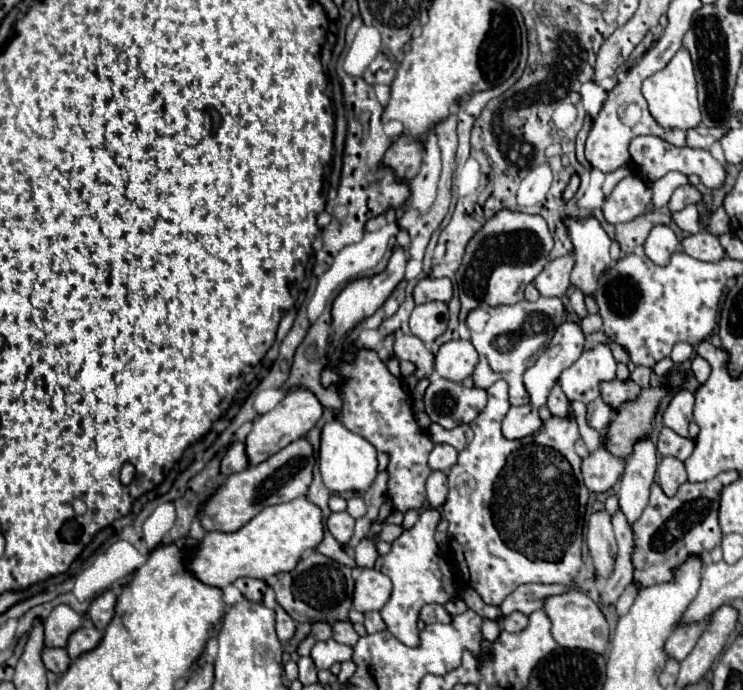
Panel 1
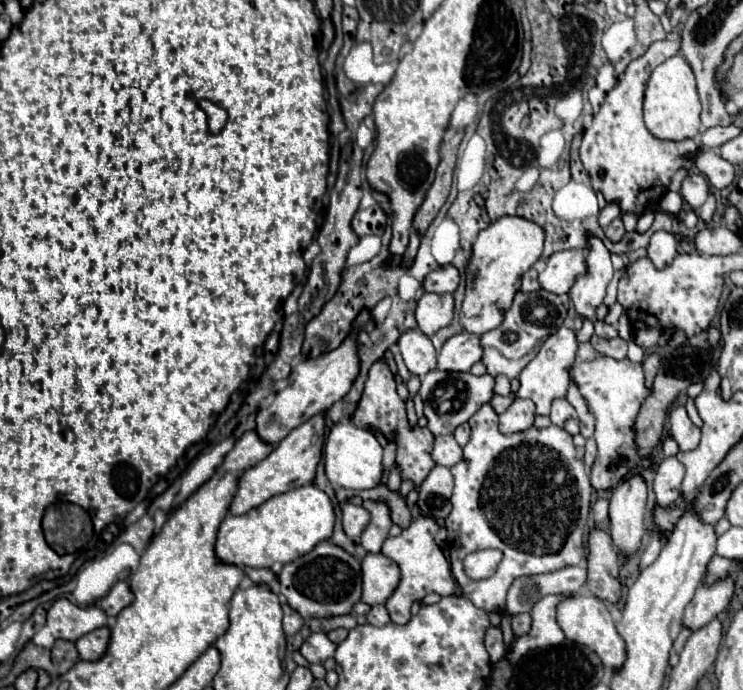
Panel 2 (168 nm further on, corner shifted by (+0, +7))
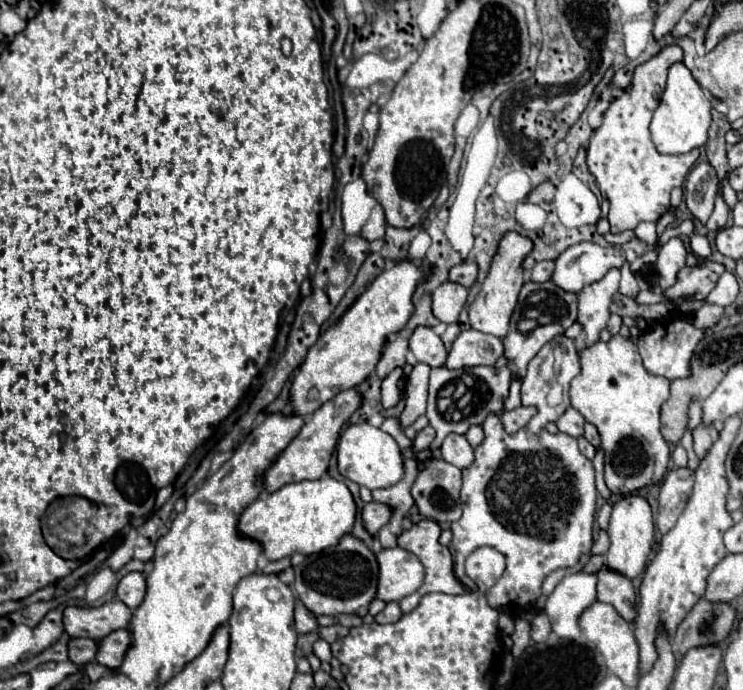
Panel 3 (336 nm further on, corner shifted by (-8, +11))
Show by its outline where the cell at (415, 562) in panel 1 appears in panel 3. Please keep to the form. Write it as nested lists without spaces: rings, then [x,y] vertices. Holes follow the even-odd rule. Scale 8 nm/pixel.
[[[422,519],[422,521],[414,523],[408,531],[404,531],[404,533],[398,537],[398,545],[404,547],[406,551],[414,553],[414,555],[422,561],[422,565],[424,565],[424,569],[426,569],[424,585],[422,585],[416,593],[412,593],[412,595],[408,595],[408,597],[404,597],[404,599],[400,601],[402,613],[414,611],[414,609],[418,607],[418,603],[420,603],[420,597],[424,597],[426,593],[434,593],[434,591],[450,593],[450,595],[462,595],[462,593],[464,593],[464,587],[462,587],[460,581],[456,579],[454,569],[452,569],[452,565],[454,565],[452,555],[450,555],[448,547],[442,547],[442,545],[438,543],[438,537],[440,537],[440,525],[438,525],[436,521],[432,521],[432,519]]]

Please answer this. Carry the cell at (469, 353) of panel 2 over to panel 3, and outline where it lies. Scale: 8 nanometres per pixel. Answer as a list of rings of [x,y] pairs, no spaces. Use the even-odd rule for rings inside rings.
[[[466,329],[456,337],[448,353],[446,367],[462,369],[474,365],[494,365],[500,355],[504,355],[502,339],[480,333],[476,329]]]

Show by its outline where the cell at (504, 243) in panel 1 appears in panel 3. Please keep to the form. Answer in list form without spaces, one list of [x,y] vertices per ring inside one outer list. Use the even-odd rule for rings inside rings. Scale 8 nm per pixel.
[[[506,233],[504,239],[500,241],[500,249],[492,261],[492,267],[490,267],[490,273],[476,297],[476,301],[470,305],[468,313],[470,313],[470,325],[482,333],[488,333],[488,335],[494,335],[494,337],[500,337],[504,339],[506,333],[508,333],[508,323],[510,323],[510,315],[516,307],[516,301],[518,301],[518,293],[522,289],[522,275],[524,275],[524,269],[522,269],[522,259],[524,255],[528,255],[532,251],[532,241],[528,241],[528,237],[522,237],[518,233]]]

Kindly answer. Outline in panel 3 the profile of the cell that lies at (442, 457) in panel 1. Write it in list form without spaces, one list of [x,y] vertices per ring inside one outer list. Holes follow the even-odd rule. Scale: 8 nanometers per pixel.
[[[450,433],[450,435],[442,441],[440,451],[442,451],[442,457],[444,457],[448,463],[452,463],[452,465],[456,465],[456,467],[460,467],[460,469],[466,469],[466,467],[470,467],[470,465],[474,463],[474,449],[470,447],[470,443],[466,441],[464,435]]]

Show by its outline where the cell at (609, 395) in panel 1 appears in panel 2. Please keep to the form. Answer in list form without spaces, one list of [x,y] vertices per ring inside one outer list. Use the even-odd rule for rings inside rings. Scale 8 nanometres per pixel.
[[[580,343],[574,363],[574,381],[582,393],[582,397],[588,401],[588,407],[592,415],[596,417],[596,445],[598,445],[598,457],[590,471],[590,481],[594,489],[612,489],[620,481],[632,475],[636,465],[650,465],[648,459],[642,459],[636,455],[634,445],[634,419],[638,415],[638,409],[642,401],[648,397],[650,389],[644,381],[644,369],[640,363],[632,363],[628,359],[616,361],[612,357],[600,355],[590,343]]]

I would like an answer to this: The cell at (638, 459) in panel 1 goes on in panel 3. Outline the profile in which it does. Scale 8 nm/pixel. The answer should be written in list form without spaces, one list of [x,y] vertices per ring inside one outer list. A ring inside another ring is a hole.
[[[630,495],[620,499],[612,509],[608,535],[610,535],[610,549],[606,553],[606,569],[616,571],[628,579],[642,575],[654,541],[654,519],[648,501],[640,495]]]

